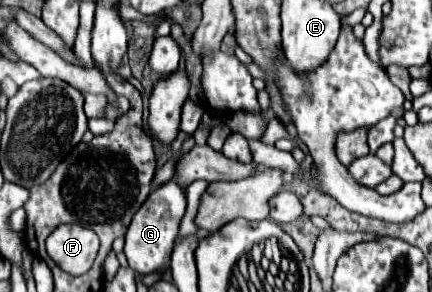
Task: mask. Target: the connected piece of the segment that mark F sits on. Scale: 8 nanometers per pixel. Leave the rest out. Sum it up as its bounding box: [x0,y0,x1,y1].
[47,226,99,276]

